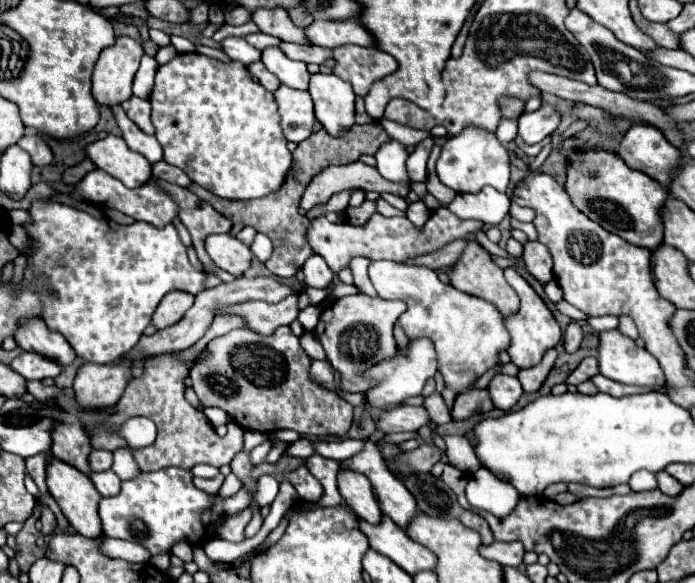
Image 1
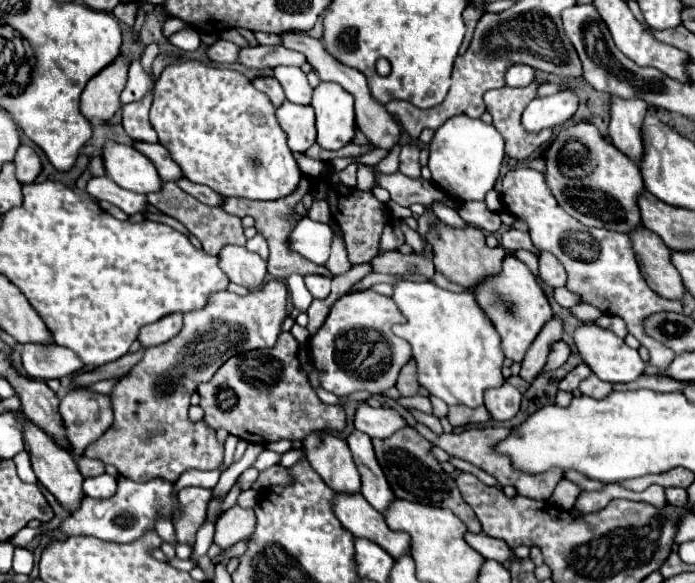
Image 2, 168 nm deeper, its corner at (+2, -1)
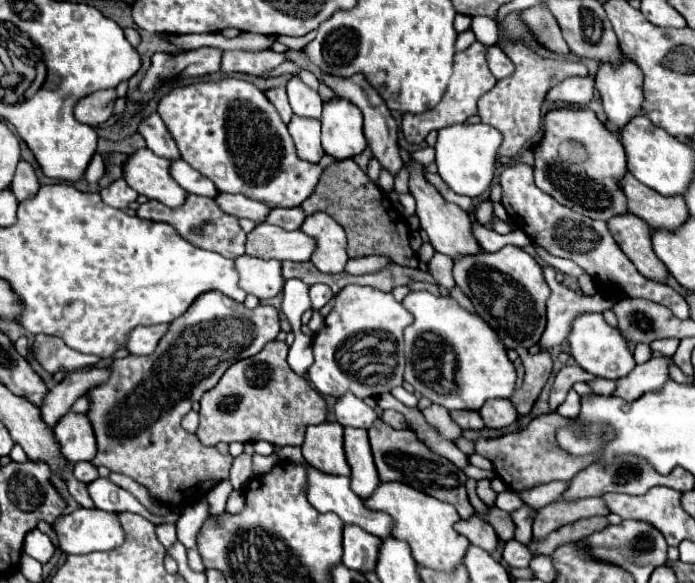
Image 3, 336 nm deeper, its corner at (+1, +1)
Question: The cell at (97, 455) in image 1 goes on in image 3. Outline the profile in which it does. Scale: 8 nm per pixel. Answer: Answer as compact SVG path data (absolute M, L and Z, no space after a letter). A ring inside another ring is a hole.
M78 462L78 464L74 464L74 476L80 482L90 484L92 480L98 478L98 470L96 470L96 466L92 462Z

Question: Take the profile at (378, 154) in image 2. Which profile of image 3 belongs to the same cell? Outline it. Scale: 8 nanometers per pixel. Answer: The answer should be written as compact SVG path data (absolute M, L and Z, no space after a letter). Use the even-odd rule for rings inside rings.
M220 78L208 82L194 82L188 86L176 86L158 102L158 114L164 120L168 132L172 134L180 156L200 174L210 178L220 192L244 194L252 200L260 200L272 208L292 208L300 206L304 198L314 192L314 186L322 174L322 170L336 162L332 156L324 156L322 162L310 164L296 156L294 142L286 130L286 124L276 114L276 108L268 102L262 90L258 90L252 82L240 78Z

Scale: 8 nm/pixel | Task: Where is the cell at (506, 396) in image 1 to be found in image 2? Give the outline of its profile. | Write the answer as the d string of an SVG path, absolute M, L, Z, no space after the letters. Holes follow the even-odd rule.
M503 384L499 388L489 388L485 392L485 408L489 410L493 420L505 422L511 420L521 406L521 392L511 386L511 384Z

